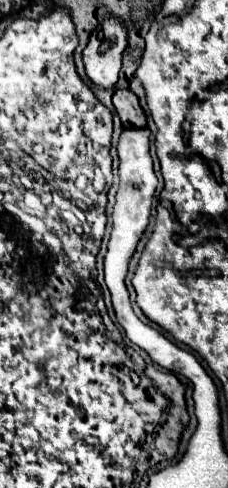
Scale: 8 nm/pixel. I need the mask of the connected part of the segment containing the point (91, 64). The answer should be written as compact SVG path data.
M103 21L83 49L87 77L101 89L113 89L119 79L121 55L127 47L127 33L117 21Z

